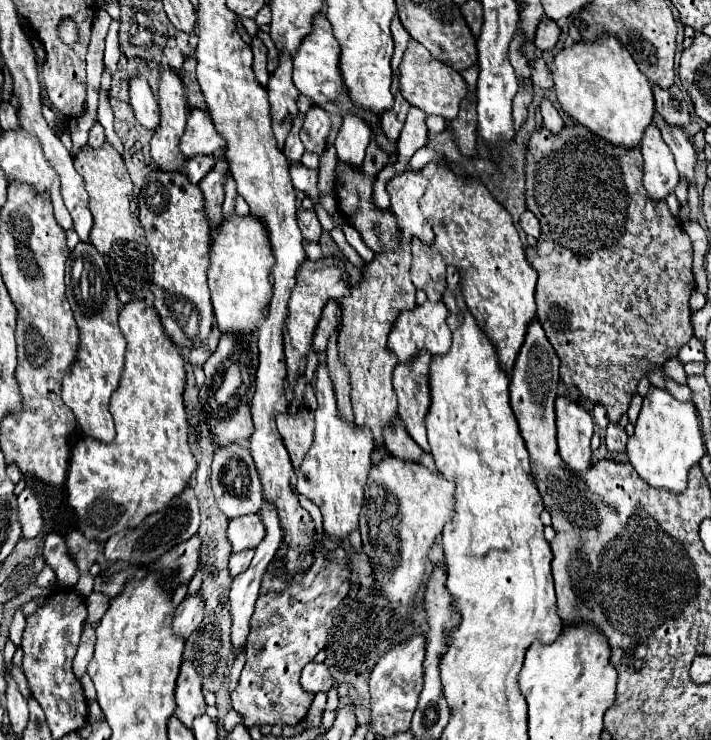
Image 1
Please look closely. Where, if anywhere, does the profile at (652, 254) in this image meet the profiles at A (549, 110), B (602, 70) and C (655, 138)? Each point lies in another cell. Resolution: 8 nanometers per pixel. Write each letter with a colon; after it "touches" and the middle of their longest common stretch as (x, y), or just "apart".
A: touches (553, 132)
B: touches (604, 138)
C: touches (642, 180)

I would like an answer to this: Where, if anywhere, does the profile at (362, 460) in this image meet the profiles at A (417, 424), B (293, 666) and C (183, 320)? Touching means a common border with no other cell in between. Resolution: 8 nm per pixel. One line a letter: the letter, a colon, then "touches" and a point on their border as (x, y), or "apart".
A: apart
B: touches (333, 540)
C: apart

